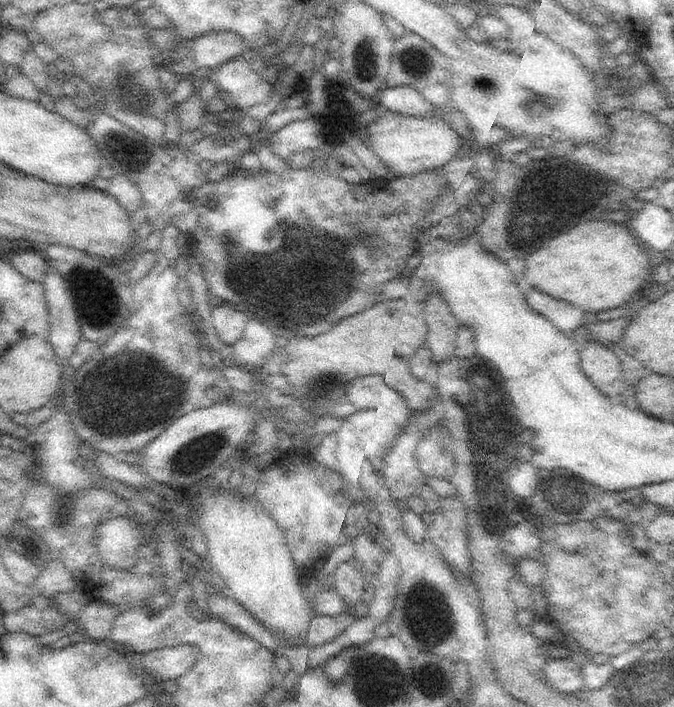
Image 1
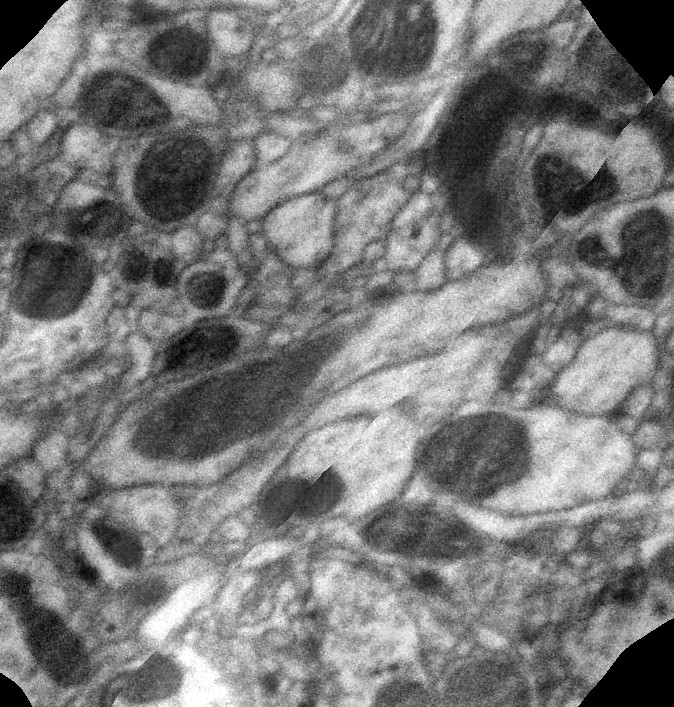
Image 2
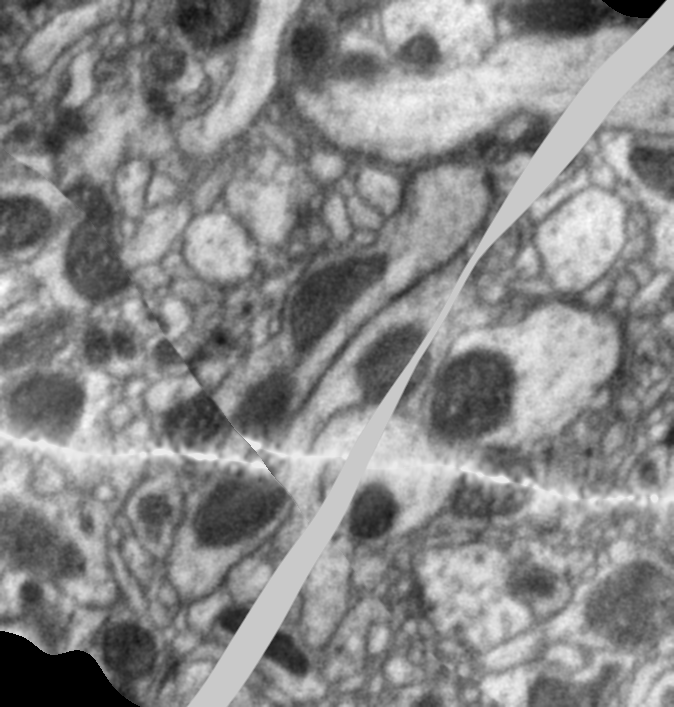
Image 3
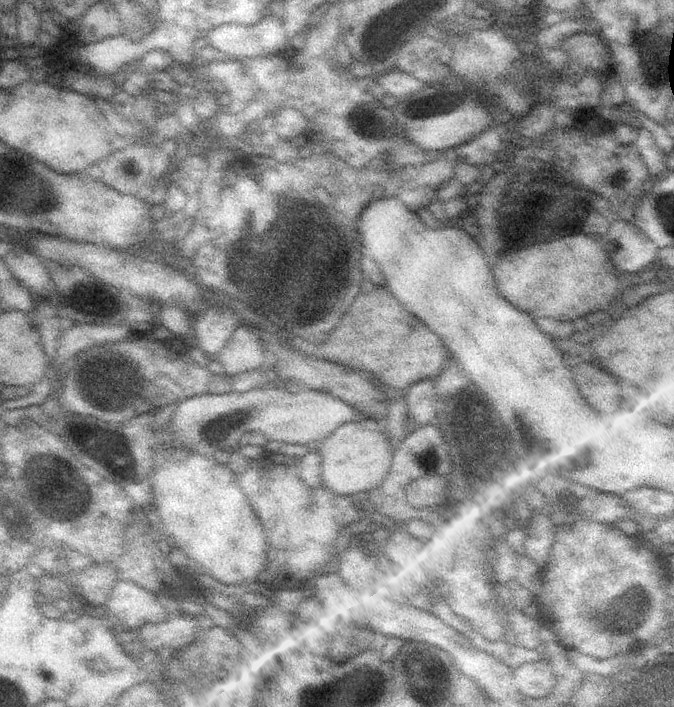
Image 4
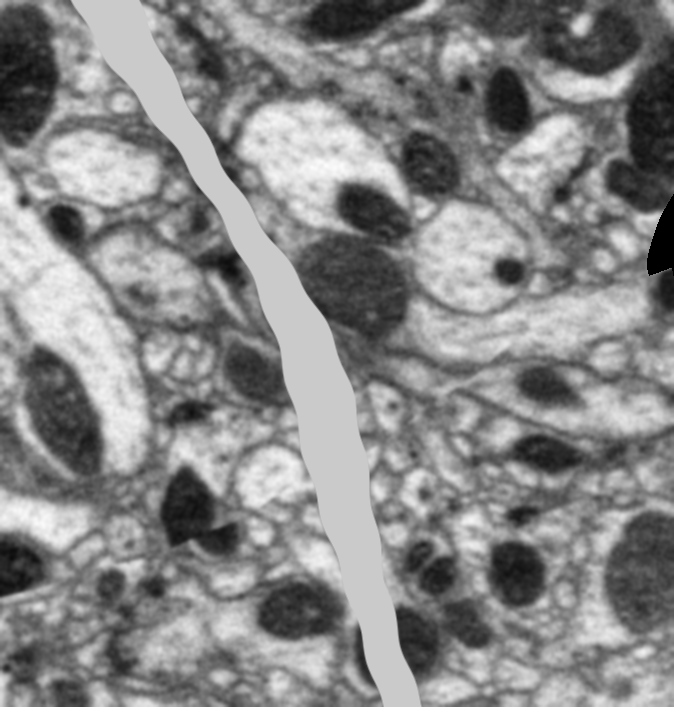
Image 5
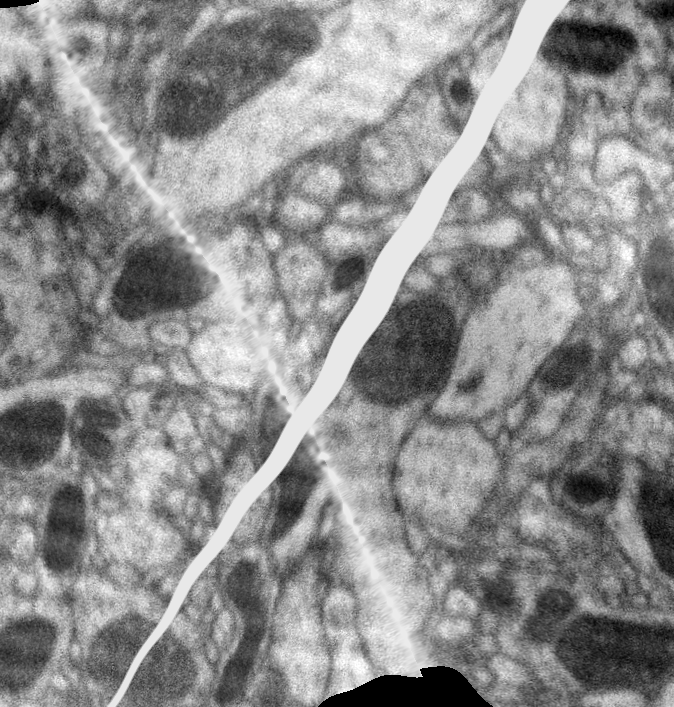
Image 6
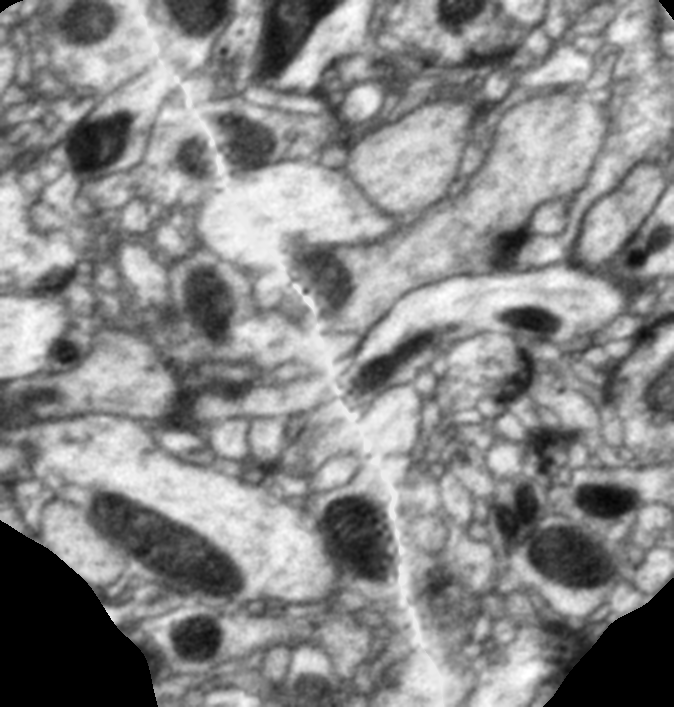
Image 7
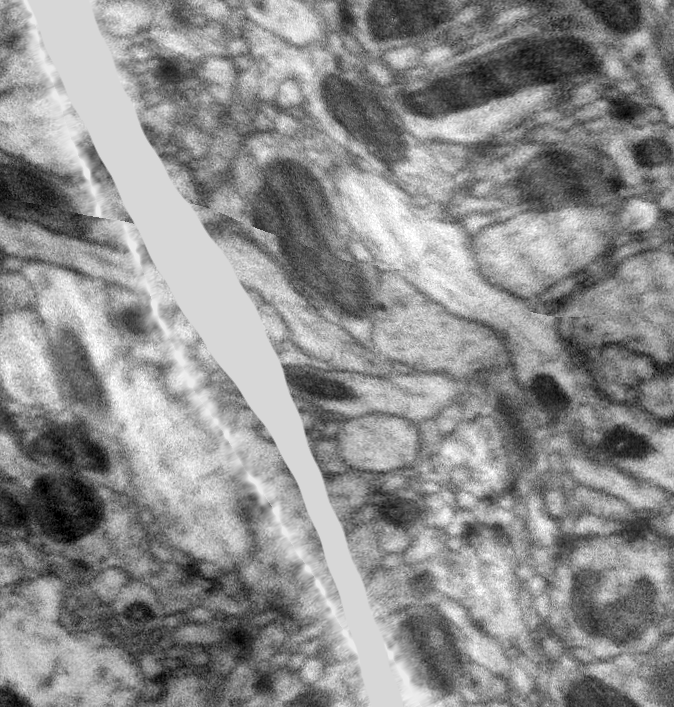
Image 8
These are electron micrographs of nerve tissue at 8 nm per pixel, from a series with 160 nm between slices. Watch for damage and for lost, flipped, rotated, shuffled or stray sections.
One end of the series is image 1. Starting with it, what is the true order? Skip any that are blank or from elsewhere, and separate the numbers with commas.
1, 4, 8, 7, 6, 5, 3, 2

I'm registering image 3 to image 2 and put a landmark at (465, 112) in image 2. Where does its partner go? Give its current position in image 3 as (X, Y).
(307, 45)

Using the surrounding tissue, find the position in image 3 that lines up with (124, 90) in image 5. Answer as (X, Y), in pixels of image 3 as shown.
(656, 277)

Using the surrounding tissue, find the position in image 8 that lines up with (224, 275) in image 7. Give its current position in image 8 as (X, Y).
(307, 193)

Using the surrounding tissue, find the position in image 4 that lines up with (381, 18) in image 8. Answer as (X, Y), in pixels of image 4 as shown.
(393, 20)

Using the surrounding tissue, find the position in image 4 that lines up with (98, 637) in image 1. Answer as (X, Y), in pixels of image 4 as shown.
(93, 618)

